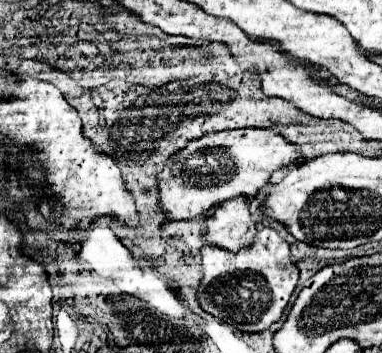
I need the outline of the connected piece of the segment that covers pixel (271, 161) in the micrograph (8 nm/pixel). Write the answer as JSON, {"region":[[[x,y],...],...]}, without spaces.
{"region":[[[267,129],[219,131],[191,141],[159,173],[161,207],[169,219],[191,219],[205,215],[215,203],[247,195],[253,199],[269,181],[269,175],[281,167],[299,161],[299,151],[281,135]]]}

